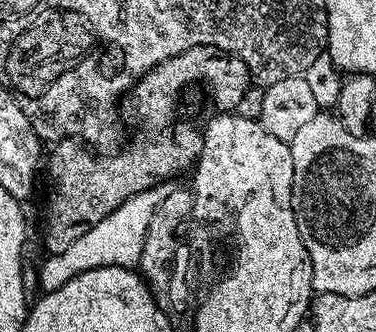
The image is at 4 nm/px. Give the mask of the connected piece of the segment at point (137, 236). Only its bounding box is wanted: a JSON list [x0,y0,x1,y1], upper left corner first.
[39,184,172,292]

